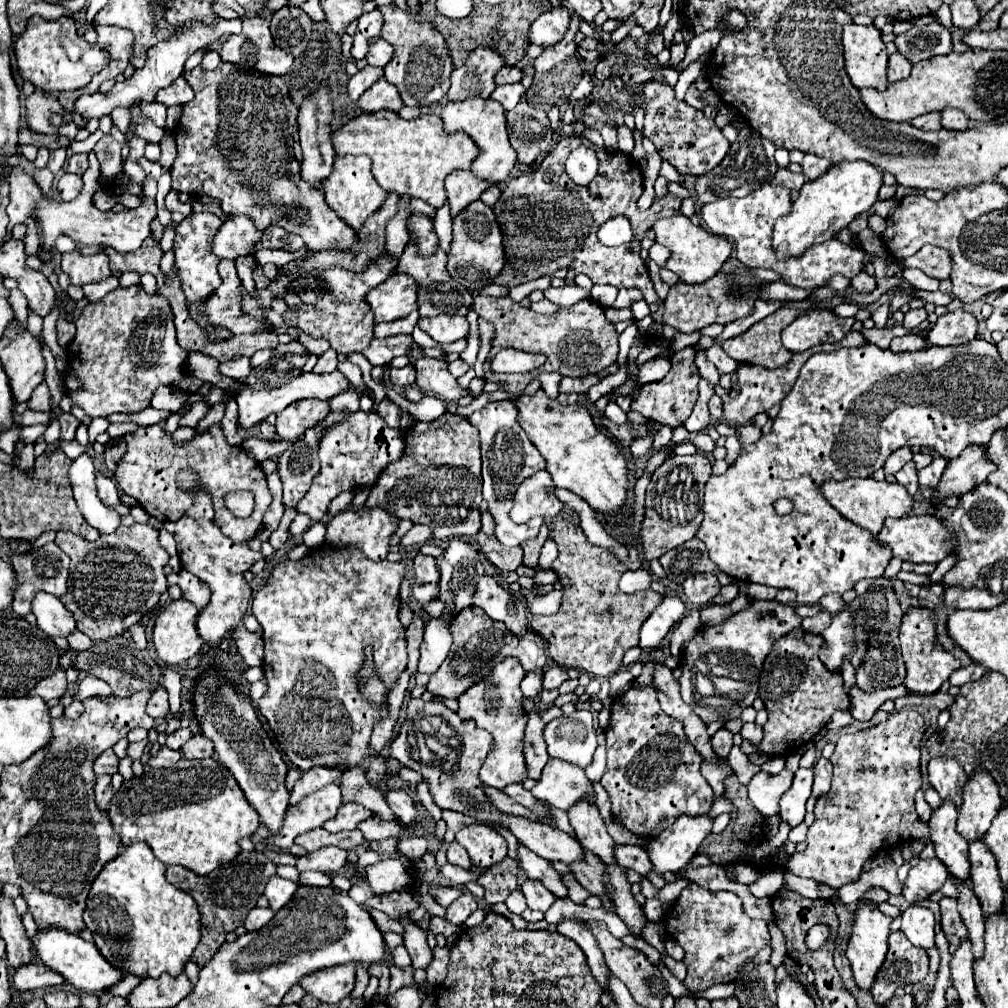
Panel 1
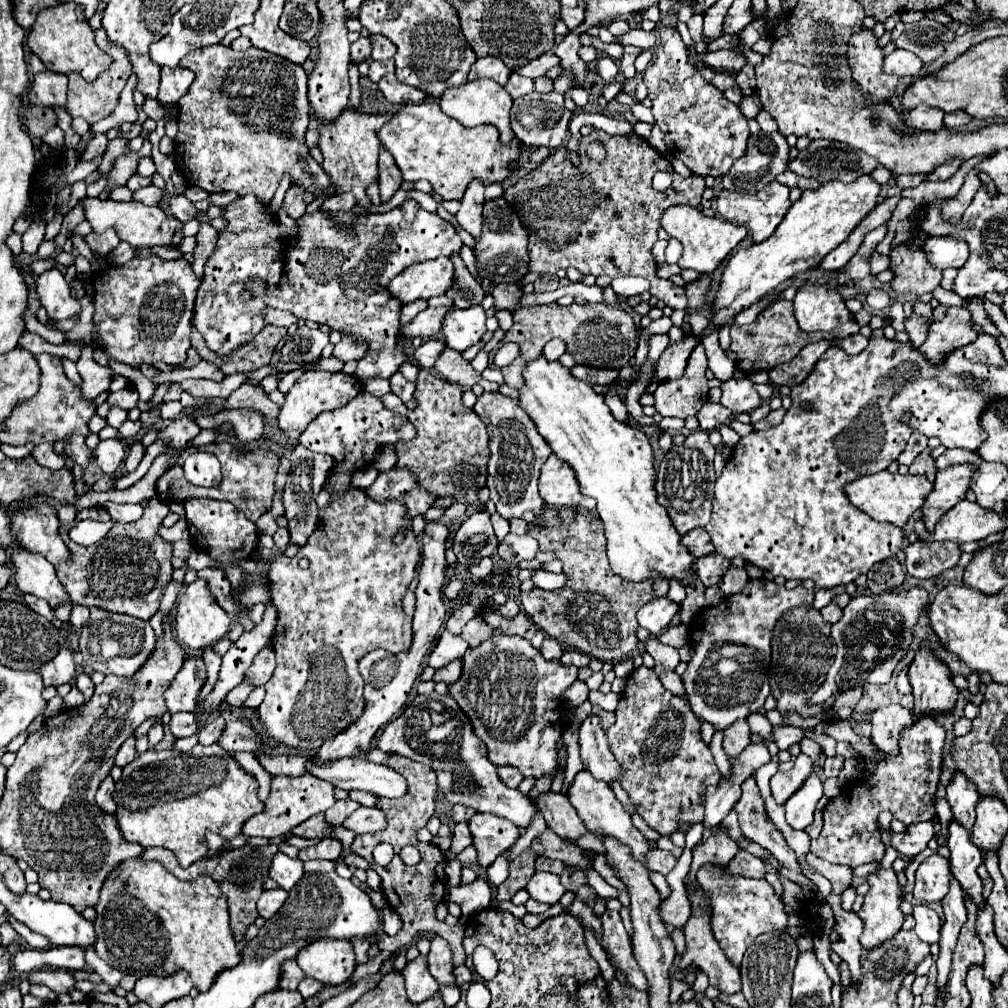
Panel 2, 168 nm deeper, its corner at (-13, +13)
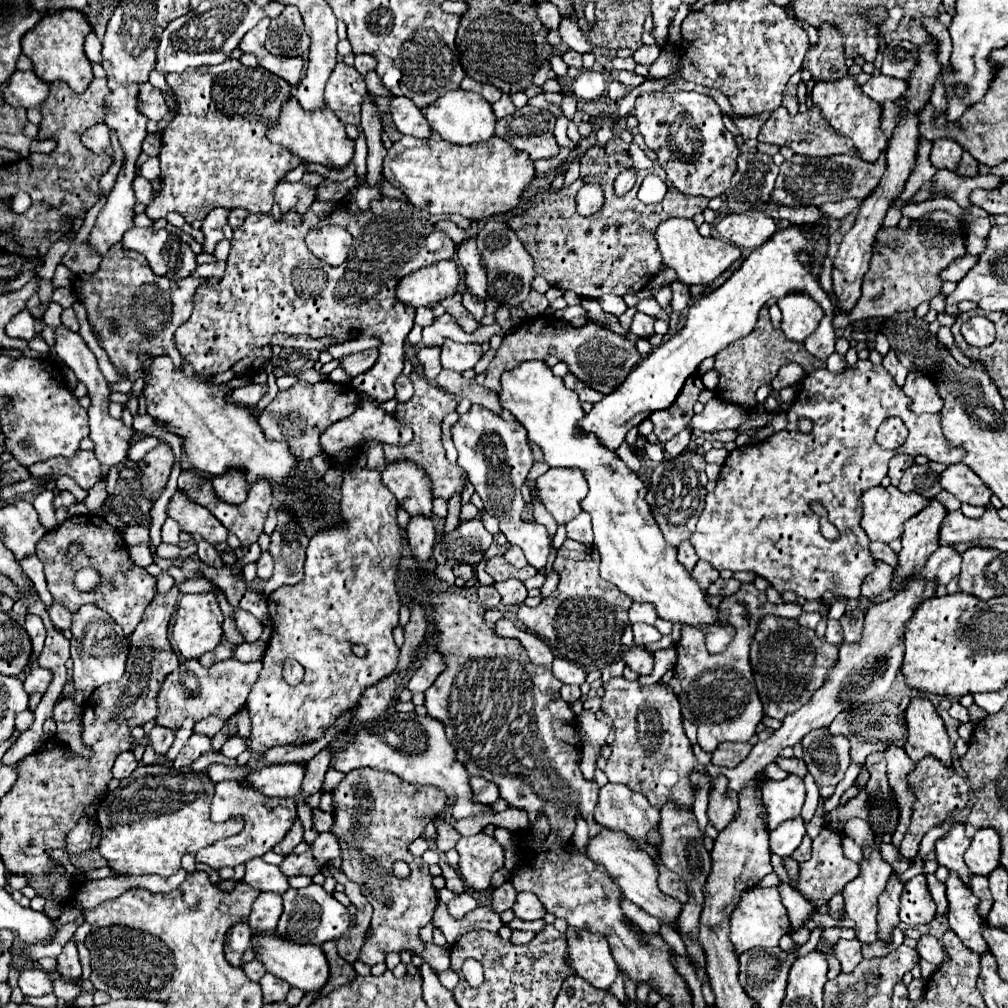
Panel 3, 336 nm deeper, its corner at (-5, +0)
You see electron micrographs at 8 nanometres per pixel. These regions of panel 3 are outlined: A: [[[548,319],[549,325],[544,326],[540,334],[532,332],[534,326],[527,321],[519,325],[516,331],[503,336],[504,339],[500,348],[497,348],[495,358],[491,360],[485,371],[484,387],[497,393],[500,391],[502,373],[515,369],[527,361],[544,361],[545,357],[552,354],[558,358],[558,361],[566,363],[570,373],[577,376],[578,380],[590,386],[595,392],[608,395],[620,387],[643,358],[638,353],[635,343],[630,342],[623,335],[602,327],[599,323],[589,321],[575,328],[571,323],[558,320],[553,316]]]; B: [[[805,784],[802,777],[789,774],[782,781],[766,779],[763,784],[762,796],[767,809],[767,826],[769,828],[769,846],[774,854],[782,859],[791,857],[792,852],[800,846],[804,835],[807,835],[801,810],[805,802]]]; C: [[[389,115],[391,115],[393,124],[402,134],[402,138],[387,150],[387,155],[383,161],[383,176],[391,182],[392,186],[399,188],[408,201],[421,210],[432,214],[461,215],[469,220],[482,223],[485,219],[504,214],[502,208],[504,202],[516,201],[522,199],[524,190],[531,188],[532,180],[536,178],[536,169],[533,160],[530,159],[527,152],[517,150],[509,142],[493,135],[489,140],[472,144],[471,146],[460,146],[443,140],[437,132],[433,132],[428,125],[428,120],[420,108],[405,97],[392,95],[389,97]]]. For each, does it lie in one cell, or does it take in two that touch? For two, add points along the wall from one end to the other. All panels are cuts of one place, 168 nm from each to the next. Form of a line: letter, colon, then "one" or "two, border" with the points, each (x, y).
A: one
B: two, border (800, 817), (787, 819), (769, 831)
C: two, border (432, 131), (426, 138), (402, 135)

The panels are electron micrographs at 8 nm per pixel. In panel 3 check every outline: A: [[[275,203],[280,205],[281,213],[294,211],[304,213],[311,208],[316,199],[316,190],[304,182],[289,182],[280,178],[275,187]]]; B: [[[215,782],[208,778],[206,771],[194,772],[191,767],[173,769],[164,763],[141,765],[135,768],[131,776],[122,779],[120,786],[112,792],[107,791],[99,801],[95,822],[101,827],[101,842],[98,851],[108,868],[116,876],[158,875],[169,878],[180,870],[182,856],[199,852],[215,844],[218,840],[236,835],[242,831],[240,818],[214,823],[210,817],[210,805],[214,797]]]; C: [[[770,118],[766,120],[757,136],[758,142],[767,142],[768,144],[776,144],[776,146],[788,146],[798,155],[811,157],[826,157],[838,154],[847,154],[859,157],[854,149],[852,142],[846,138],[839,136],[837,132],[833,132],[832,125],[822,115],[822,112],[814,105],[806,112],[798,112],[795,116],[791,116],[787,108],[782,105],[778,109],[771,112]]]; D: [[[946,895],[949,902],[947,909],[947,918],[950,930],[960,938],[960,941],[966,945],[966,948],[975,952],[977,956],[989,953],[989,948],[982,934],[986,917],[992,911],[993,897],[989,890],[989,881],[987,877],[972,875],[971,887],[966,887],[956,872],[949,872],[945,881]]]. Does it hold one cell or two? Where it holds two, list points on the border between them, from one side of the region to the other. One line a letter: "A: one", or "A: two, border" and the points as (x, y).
A: one
B: one
C: one
D: two, border (969, 887), (970, 891), (979, 900), (978, 912), (985, 918)

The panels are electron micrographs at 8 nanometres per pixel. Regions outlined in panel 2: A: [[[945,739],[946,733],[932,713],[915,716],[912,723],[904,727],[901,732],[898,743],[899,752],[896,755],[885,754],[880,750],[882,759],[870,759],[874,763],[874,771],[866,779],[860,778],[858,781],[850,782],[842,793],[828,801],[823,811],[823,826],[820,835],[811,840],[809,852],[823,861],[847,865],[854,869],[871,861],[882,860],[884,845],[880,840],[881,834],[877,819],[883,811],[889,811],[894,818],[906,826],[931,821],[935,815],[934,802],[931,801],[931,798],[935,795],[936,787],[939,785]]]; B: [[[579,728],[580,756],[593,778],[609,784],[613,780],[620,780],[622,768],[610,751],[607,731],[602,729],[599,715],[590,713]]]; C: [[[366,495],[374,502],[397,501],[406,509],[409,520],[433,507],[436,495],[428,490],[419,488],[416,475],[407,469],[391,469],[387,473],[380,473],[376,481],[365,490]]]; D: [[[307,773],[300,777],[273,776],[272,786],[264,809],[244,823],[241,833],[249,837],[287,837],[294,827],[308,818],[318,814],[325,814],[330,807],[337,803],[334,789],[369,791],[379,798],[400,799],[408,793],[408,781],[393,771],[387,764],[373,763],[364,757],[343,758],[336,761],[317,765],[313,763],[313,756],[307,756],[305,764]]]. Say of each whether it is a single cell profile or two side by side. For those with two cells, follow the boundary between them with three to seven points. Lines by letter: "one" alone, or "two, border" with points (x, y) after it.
A: one
B: one
C: one
D: two, border (307, 773), (328, 780), (336, 787)

